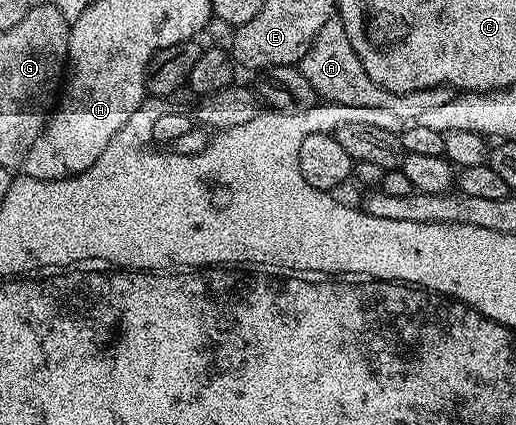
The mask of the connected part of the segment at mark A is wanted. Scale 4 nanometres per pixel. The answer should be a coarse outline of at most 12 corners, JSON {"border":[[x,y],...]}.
{"border":[[339,16],[299,66],[324,103],[383,107],[416,123],[450,85],[386,91],[362,67]]}

